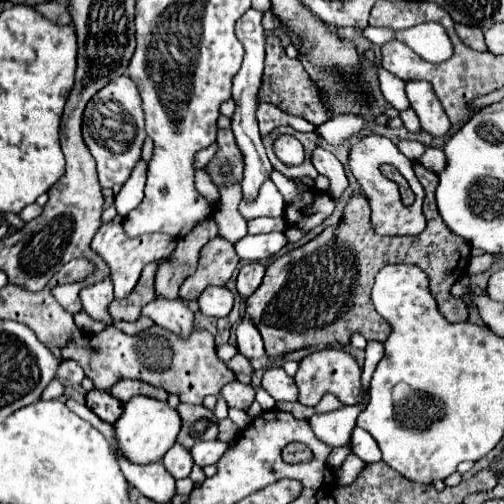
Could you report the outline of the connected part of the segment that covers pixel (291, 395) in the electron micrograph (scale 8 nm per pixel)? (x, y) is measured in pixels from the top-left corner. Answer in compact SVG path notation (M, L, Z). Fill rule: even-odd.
M273 366L273 368L265 370L261 384L277 402L279 400L289 400L289 402L297 400L295 382L291 376L287 376L287 372L281 366Z

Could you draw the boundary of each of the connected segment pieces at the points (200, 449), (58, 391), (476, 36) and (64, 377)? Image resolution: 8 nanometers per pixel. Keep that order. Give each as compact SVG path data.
M219 440L199 442L191 448L191 456L193 456L193 462L203 468L203 466L209 466L209 464L217 464L219 458L225 454L225 450L227 450L227 444L223 444Z
M53 378L53 380L49 382L49 386L45 388L45 392L43 392L43 398L45 398L45 400L49 400L49 398L59 398L59 396L63 396L63 390L65 390L65 386L63 386L57 378Z
M455 24L457 36L473 50L487 50L483 44L483 32L477 26L465 26L465 24Z
M61 362L59 366L59 372L57 372L57 378L65 384L65 386L73 386L73 384L79 384L83 378L85 378L85 372L79 364L75 362Z

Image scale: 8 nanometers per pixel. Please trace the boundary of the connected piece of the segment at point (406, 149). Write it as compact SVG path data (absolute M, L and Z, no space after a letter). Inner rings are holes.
M401 140L399 144L397 144L397 148L399 148L399 152L401 154L405 154L409 160L419 160L421 158L421 154L425 152L425 144L423 142L419 142L419 140Z

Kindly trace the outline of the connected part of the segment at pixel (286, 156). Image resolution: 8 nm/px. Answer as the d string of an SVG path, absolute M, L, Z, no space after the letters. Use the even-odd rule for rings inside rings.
M281 134L275 144L273 144L273 150L277 154L277 158L287 164L287 166L299 166L303 164L303 158L305 158L305 150L303 150L303 144L295 138L295 136L285 136Z

